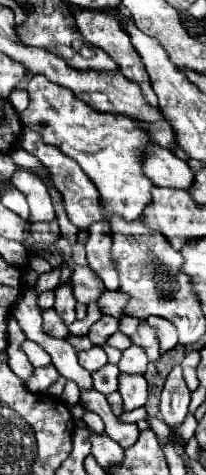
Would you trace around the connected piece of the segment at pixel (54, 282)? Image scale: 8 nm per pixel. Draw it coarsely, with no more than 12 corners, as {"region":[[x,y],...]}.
{"region":[[59,269],[37,277],[33,289],[39,293],[57,289]]}

